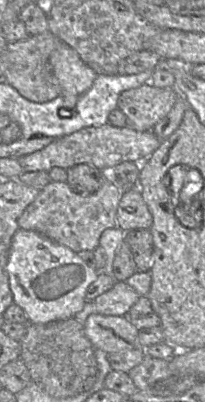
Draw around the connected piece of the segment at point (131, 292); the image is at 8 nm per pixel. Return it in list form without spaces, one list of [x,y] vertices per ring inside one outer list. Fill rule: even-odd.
[[[116,281],[114,286],[96,297],[96,313],[110,316],[124,316],[136,303],[140,295],[125,281]]]

